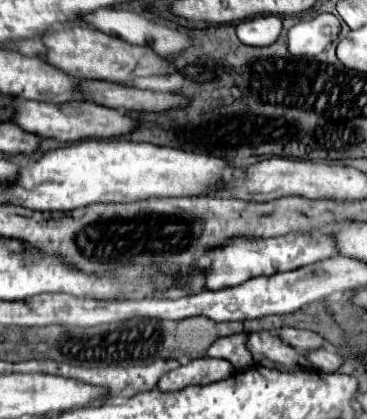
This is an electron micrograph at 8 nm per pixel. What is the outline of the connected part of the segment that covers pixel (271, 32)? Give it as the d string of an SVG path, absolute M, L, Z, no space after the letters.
M257 16L239 22L237 38L247 46L269 46L281 34L281 18L279 16Z

